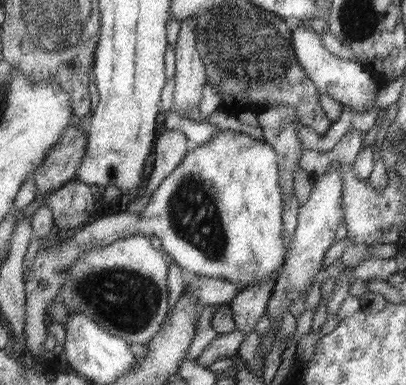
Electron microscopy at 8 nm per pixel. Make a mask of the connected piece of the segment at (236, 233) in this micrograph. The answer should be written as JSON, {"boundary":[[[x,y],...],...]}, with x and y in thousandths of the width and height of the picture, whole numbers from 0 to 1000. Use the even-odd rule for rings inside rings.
{"boundary":[[[542,338],[512,371],[493,377],[488,384],[473,384],[463,403],[453,410],[453,418],[429,439],[429,444],[404,465],[399,481],[384,491],[377,506],[369,512],[362,535],[347,551],[323,553],[315,548],[296,548],[296,553],[281,553],[281,558],[261,558],[251,569],[241,569],[236,579],[222,574],[222,584],[212,582],[207,595],[197,592],[185,603],[185,613],[177,616],[158,636],[155,647],[113,647],[111,652],[96,652],[96,660],[84,678],[79,694],[59,694],[62,699],[62,725],[64,725],[64,823],[62,823],[62,875],[67,881],[64,909],[76,919],[76,925],[94,927],[103,932],[108,917],[113,917],[116,904],[111,901],[113,886],[118,881],[118,855],[113,855],[113,823],[116,800],[133,787],[138,771],[145,769],[148,751],[160,745],[160,735],[167,730],[172,714],[172,691],[222,649],[222,644],[236,644],[236,639],[256,639],[276,629],[298,623],[300,618],[313,618],[325,610],[360,610],[360,616],[382,618],[394,623],[394,639],[424,668],[443,694],[463,701],[478,712],[488,712],[502,719],[522,719],[530,725],[547,725],[576,735],[584,745],[606,748],[616,740],[631,738],[633,732],[660,732],[672,717],[685,717],[692,699],[704,683],[704,668],[709,665],[712,634],[700,626],[700,613],[695,613],[695,600],[700,600],[700,509],[695,509],[695,483],[692,483],[692,452],[685,395],[675,387],[672,377],[648,364],[635,364],[631,356],[618,353],[618,348],[571,340],[571,338]]]}

